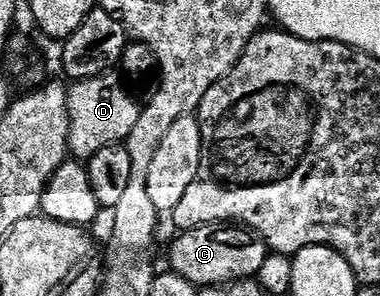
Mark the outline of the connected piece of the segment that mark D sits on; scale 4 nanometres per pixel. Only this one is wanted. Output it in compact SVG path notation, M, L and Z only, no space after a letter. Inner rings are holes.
M117 73L100 75L94 79L78 79L67 90L67 113L69 114L69 155L77 161L87 161L99 153L99 149L107 149L116 143L124 144L131 129L139 121L143 107L129 96L127 88L121 84L122 76Z

